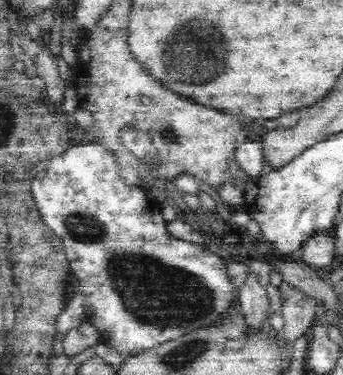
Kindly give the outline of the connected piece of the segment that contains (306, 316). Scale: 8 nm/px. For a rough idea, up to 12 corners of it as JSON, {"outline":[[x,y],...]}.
{"outline":[[285,281],[279,338],[307,336],[316,301]]}

